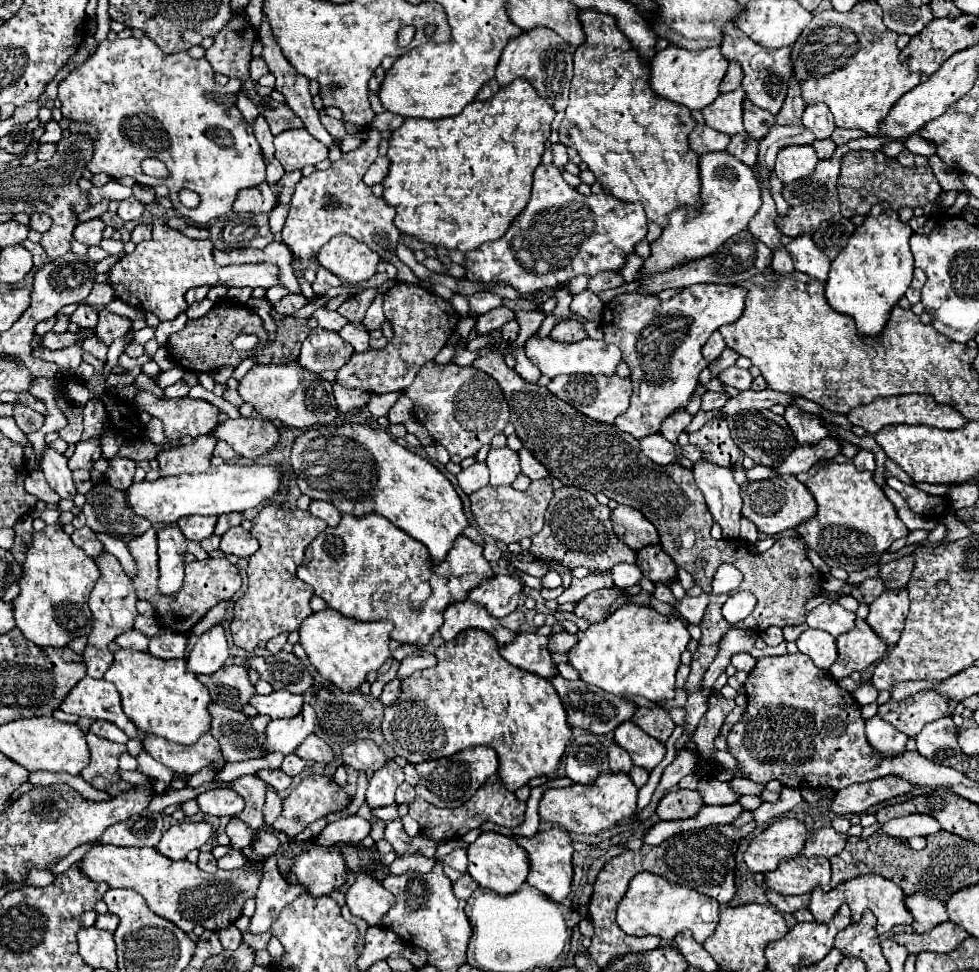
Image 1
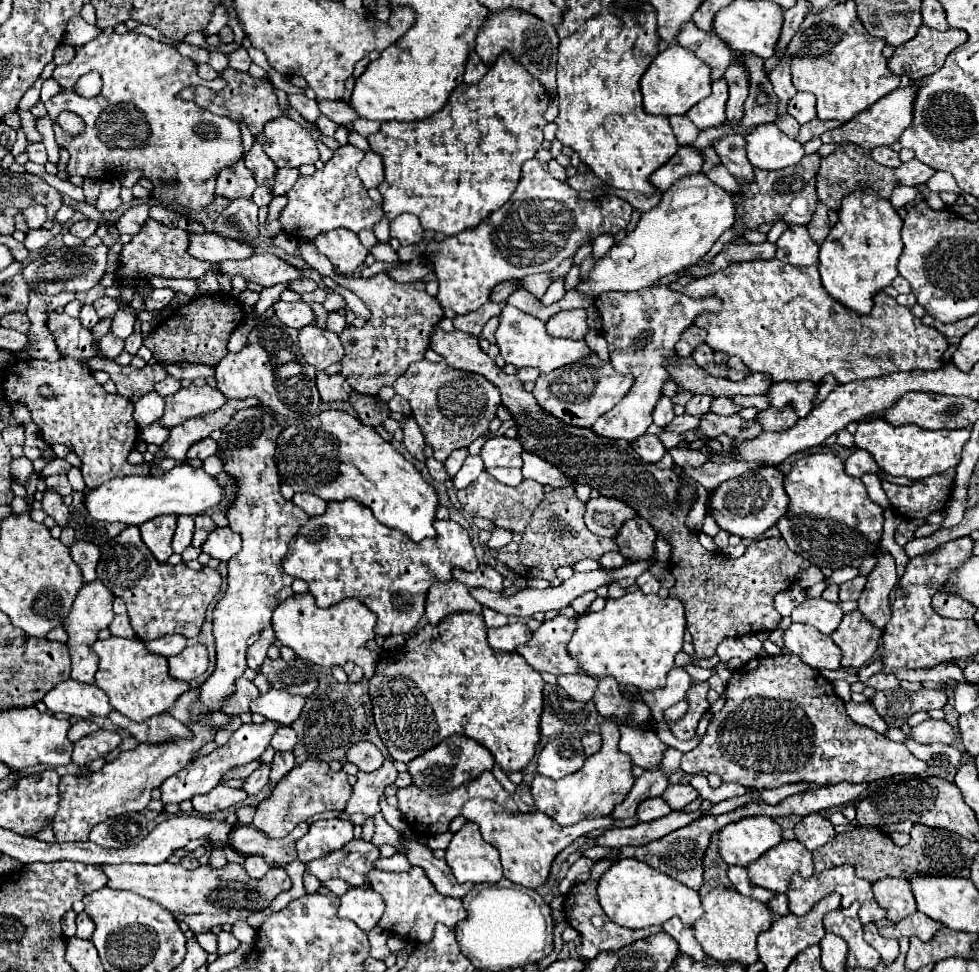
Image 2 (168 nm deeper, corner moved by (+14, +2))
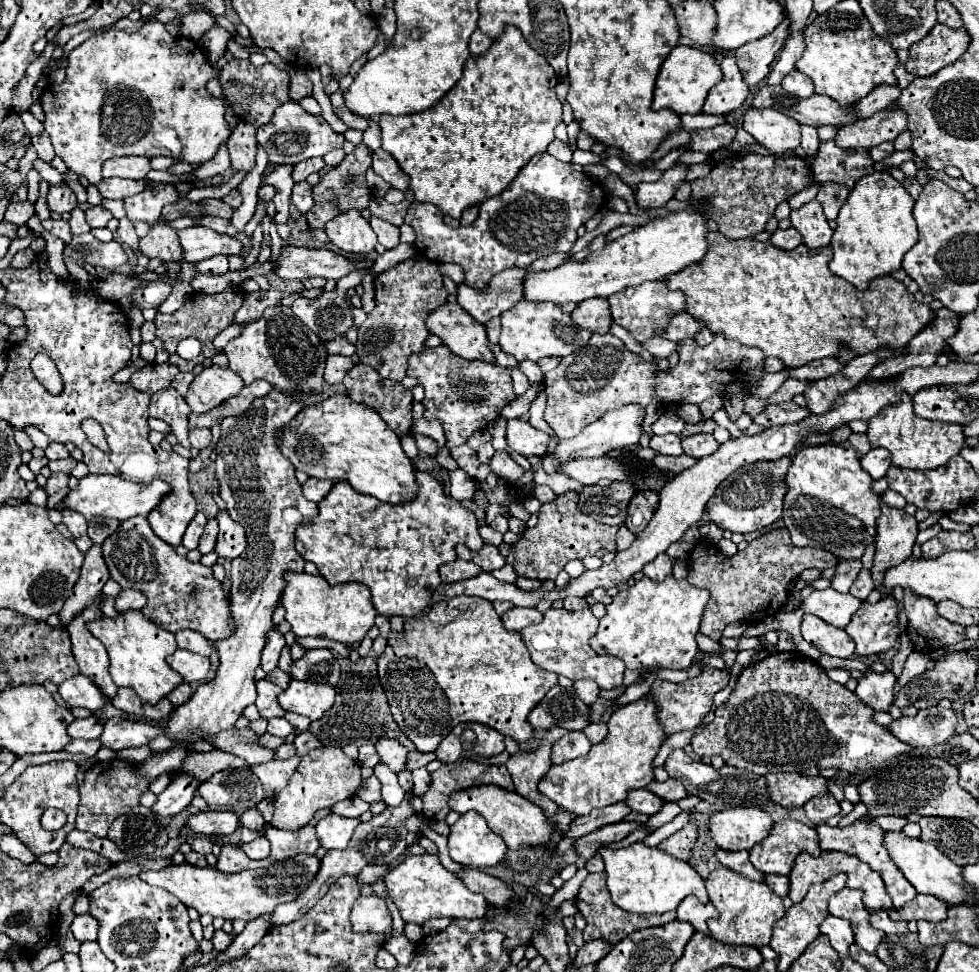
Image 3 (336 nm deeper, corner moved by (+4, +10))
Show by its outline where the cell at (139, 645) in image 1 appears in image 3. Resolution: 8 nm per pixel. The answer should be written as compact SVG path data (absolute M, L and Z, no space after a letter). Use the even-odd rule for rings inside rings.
M122 590L120 596L116 598L116 610L120 614L128 612L128 610L142 610L146 604L144 594L138 594L138 590Z

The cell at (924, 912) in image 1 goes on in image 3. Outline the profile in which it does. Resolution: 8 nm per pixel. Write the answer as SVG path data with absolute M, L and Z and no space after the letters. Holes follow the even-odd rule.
M868 814L862 816L860 820L856 820L854 824L846 826L846 828L830 828L828 824L824 824L824 826L818 826L816 832L820 836L820 848L822 850L842 850L842 852L854 854L860 860L864 860L866 864L870 864L870 868L876 870L882 876L882 880L886 884L886 892L890 894L890 898L894 902L894 908L902 908L906 902L916 898L914 886L910 882L906 882L906 878L902 878L902 872L890 860L890 854L884 848L884 830L880 826L876 826L876 824L870 824L870 816Z

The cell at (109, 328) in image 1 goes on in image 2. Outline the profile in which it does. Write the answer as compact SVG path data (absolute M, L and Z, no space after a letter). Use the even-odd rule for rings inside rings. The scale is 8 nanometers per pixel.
M102 296L102 298L98 298L98 300L94 302L94 308L96 308L98 316L104 318L104 316L110 316L110 314L114 314L114 312L118 310L118 302L116 302L114 298Z

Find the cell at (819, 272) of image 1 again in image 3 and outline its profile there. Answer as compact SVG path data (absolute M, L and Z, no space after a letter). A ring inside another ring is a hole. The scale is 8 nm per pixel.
M816 200L808 202L806 206L802 206L798 210L792 210L790 220L792 220L792 226L802 234L802 240L804 240L802 244L808 246L810 250L830 246L832 228L828 226L822 206Z

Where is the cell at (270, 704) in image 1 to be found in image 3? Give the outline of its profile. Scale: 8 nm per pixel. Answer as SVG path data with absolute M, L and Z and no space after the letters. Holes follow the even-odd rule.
M290 680L290 686L278 696L278 704L284 710L318 720L334 704L334 694L334 688L328 684Z

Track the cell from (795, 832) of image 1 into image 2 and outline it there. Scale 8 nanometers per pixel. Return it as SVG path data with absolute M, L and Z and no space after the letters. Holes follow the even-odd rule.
M768 816L742 818L718 832L720 856L726 864L748 866L766 850L782 842L780 826Z

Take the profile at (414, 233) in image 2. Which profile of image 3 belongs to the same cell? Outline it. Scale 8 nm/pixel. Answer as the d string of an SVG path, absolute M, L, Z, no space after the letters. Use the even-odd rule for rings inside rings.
M542 152L534 156L514 178L510 188L494 198L488 198L486 202L480 204L478 218L470 226L460 226L460 228L450 228L442 220L442 212L436 206L422 204L422 202L412 202L408 212L406 212L406 224L410 224L416 232L416 248L420 254L432 262L454 262L462 266L464 270L464 284L474 288L474 290L486 290L490 284L490 278L506 268L518 266L530 266L534 260L554 254L554 252L570 252L570 248L576 242L576 230L586 224L596 210L604 204L604 198L594 198L594 180L586 176L584 172L572 170L570 164L564 164L556 160L552 154Z

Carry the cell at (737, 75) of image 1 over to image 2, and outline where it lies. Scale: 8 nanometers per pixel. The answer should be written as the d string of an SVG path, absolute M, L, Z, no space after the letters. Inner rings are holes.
M686 22L680 26L680 34L676 36L676 44L692 50L702 62L706 62L712 70L712 80L722 78L728 64L730 64L730 50L728 46L716 36L700 30L694 22Z

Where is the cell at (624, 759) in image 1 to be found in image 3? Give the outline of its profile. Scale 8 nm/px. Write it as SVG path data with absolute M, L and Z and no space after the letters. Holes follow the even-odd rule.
M604 722L590 724L590 726L586 726L584 734L588 736L588 740L590 740L592 744L600 744L600 742L602 742L602 740L608 736L608 726L606 726Z

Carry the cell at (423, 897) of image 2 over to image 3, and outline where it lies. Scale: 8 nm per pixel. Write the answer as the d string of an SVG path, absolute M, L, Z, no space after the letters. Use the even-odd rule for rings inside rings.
M434 854L408 856L400 866L384 876L384 882L400 910L404 922L424 924L430 918L482 918L488 902L480 894L470 892L452 872L448 872Z

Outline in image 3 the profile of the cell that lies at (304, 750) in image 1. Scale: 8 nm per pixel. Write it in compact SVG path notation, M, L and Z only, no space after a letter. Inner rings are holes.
M270 718L268 720L268 732L274 734L274 736L280 736L280 738L286 738L288 734L292 734L296 728L284 720L284 718Z

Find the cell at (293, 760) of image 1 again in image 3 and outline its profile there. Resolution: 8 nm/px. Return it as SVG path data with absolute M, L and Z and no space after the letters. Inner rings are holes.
M300 732L298 736L296 736L296 740L294 740L294 746L296 746L296 754L300 757L305 756L310 752L310 750L314 750L314 748L318 748L318 746L322 746L310 732Z

